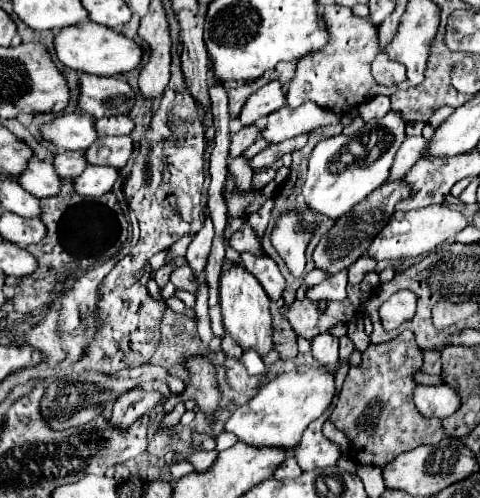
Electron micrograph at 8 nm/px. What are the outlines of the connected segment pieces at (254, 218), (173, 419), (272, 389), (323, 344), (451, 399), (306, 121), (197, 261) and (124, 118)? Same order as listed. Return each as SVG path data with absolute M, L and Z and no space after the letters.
M273 199L265 201L265 205L263 205L259 211L255 211L253 215L249 215L249 223L253 223L253 229L257 231L257 235L259 235L259 237L261 237L261 235L263 235L263 231L267 229L271 209L273 209Z
M179 403L171 413L167 413L165 417L163 417L163 421L161 421L161 427L175 427L177 423L179 423L179 419L181 419L181 415L186 412L185 405L183 403Z
M301 365L265 383L249 403L239 407L229 417L229 421L225 423L225 431L235 433L237 439L247 445L291 449L301 441L301 435L307 429L307 425L319 419L331 407L333 397L335 397L333 373L329 369Z
M329 331L319 333L311 341L311 353L317 359L317 363L323 367L337 363L337 351L339 351L339 339L335 335L331 335Z
M447 383L435 387L419 385L419 389L415 389L415 405L419 413L425 417L445 419L461 407L461 397Z
M313 101L297 109L291 109L289 105L285 105L265 117L263 137L271 143L281 143L285 139L297 137L301 133L309 133L323 125L337 125L339 121L341 121L341 115L329 113L329 109L323 109Z
M211 217L205 219L201 231L195 235L195 239L191 241L189 249L187 249L187 261L189 261L189 267L193 269L193 273L201 275L203 269L205 269L205 263L207 263L207 257L209 257L209 251L211 251L211 241L215 237L215 229L213 229L213 221Z
M129 115L103 117L103 119L97 119L97 123L95 123L95 129L97 129L99 137L105 137L105 135L129 135L133 131L133 127L135 127L135 123L131 121Z

